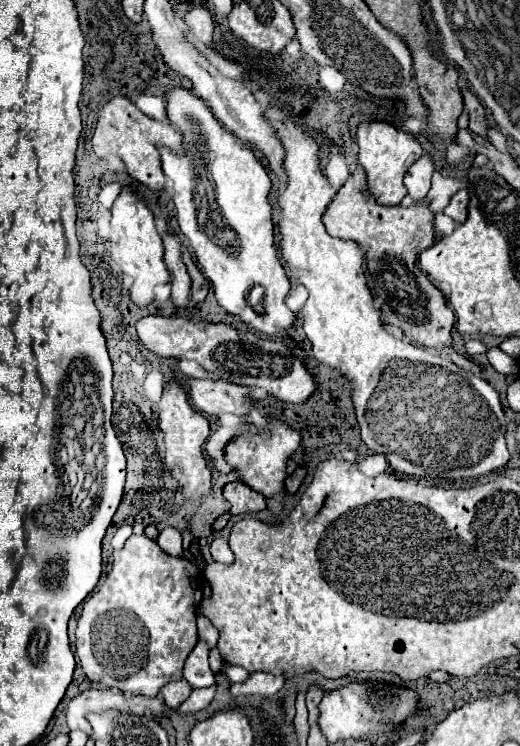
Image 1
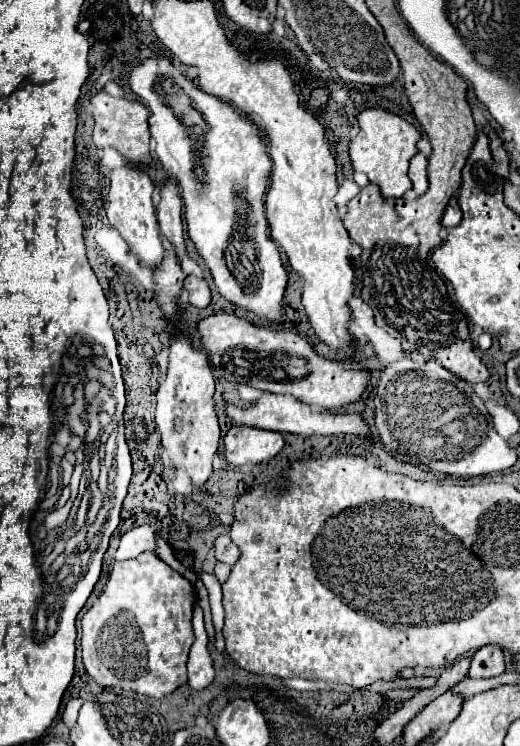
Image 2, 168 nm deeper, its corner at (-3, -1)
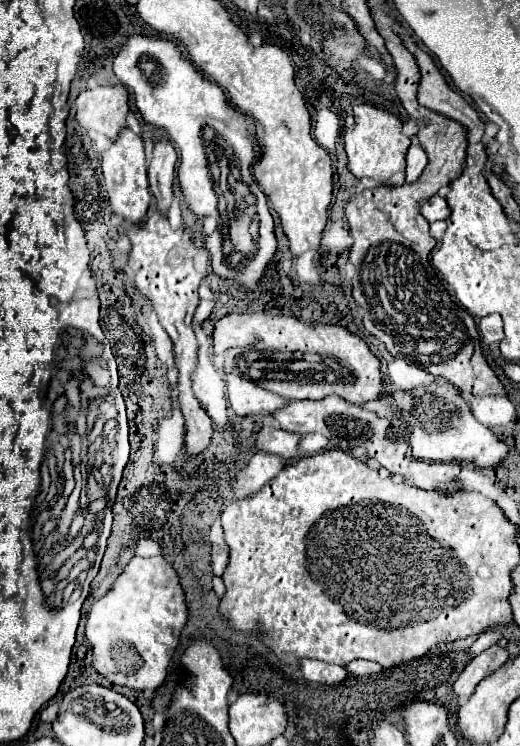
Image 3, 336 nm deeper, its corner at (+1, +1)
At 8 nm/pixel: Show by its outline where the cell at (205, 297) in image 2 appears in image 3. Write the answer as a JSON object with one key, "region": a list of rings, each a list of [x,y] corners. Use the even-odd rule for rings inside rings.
{"region":[[[201,300],[199,306],[197,306],[197,310],[195,310],[195,318],[193,320],[197,324],[201,324],[205,318],[209,318],[211,310],[213,310],[213,300]]]}

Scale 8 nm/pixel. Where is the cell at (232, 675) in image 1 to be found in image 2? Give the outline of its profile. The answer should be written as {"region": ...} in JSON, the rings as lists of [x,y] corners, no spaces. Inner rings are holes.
{"region":[[[202,572],[201,580],[209,593],[209,604],[212,614],[212,621],[216,630],[215,647],[217,650],[227,657],[225,651],[225,640],[222,635],[224,625],[224,609],[222,605],[222,590],[221,584],[214,574]]]}

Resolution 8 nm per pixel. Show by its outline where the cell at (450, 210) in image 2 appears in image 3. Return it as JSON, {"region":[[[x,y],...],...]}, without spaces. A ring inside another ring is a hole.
{"region":[[[439,194],[429,198],[423,208],[421,208],[421,214],[427,218],[427,222],[437,222],[437,220],[447,220],[449,218],[449,206],[445,202],[445,198],[441,198]]]}

